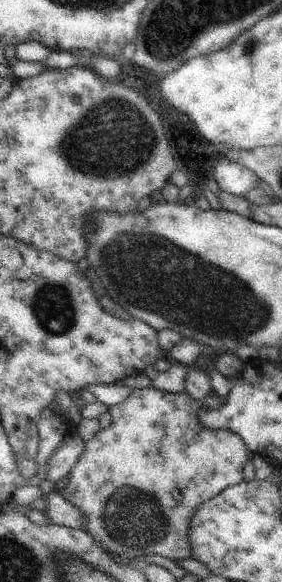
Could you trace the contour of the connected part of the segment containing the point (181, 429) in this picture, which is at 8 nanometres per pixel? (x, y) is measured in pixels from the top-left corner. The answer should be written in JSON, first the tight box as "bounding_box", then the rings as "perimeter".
{"bounding_box":[60,388,251,565],"perimeter":[[[144,388],[134,389],[129,398],[109,408],[112,415],[112,423],[108,428],[100,429],[100,432],[91,440],[85,442],[85,448],[81,453],[76,467],[67,475],[68,484],[64,486],[60,494],[64,501],[77,507],[85,517],[85,530],[97,544],[102,546],[106,552],[121,556],[132,564],[142,565],[146,556],[158,554],[162,558],[168,558],[176,563],[185,559],[193,559],[192,546],[189,542],[189,527],[193,515],[204,502],[211,500],[214,496],[221,494],[231,485],[239,484],[243,480],[243,468],[251,460],[248,448],[241,436],[227,429],[208,429],[201,424],[199,414],[202,409],[220,409],[224,405],[224,399],[218,395],[211,394],[201,400],[192,399],[185,391],[182,393],[170,393],[159,389]]]}

